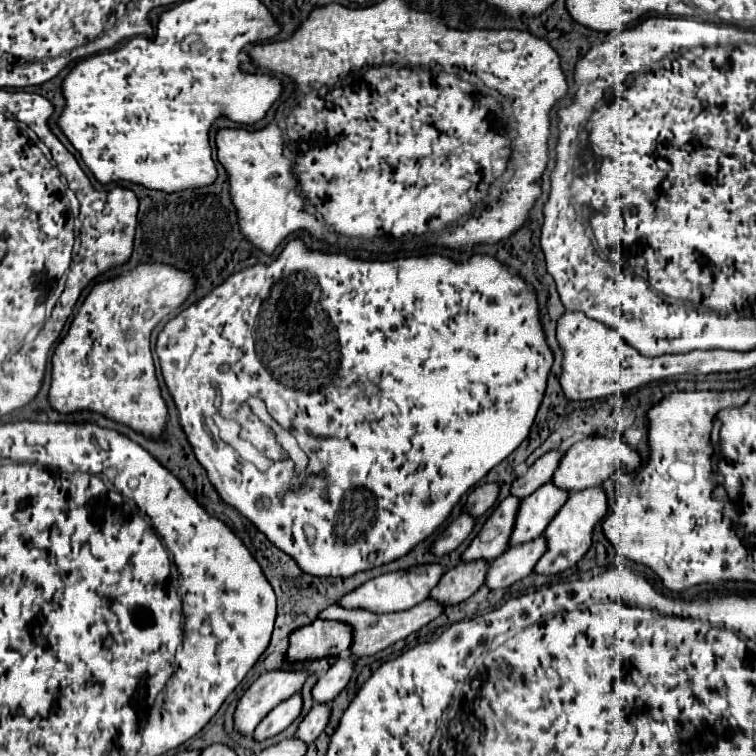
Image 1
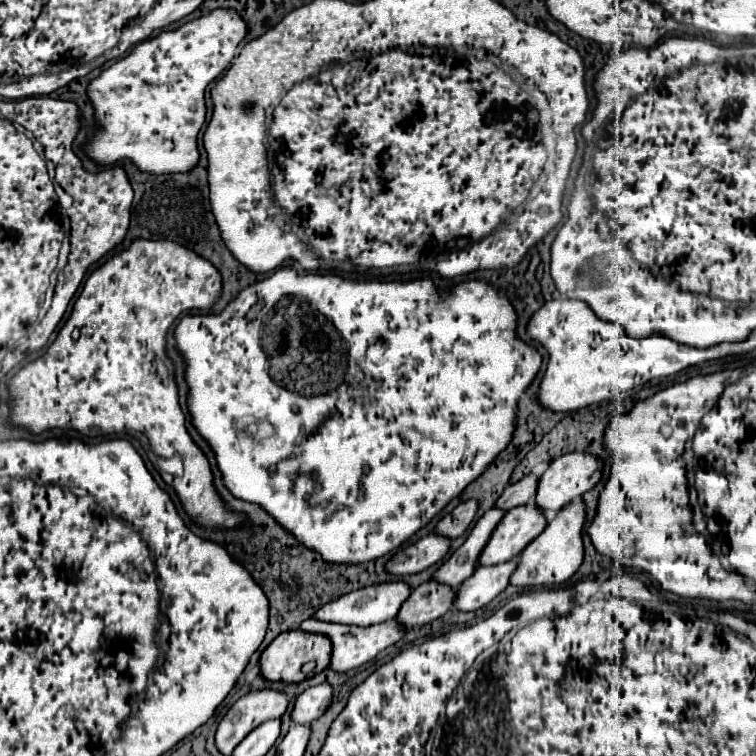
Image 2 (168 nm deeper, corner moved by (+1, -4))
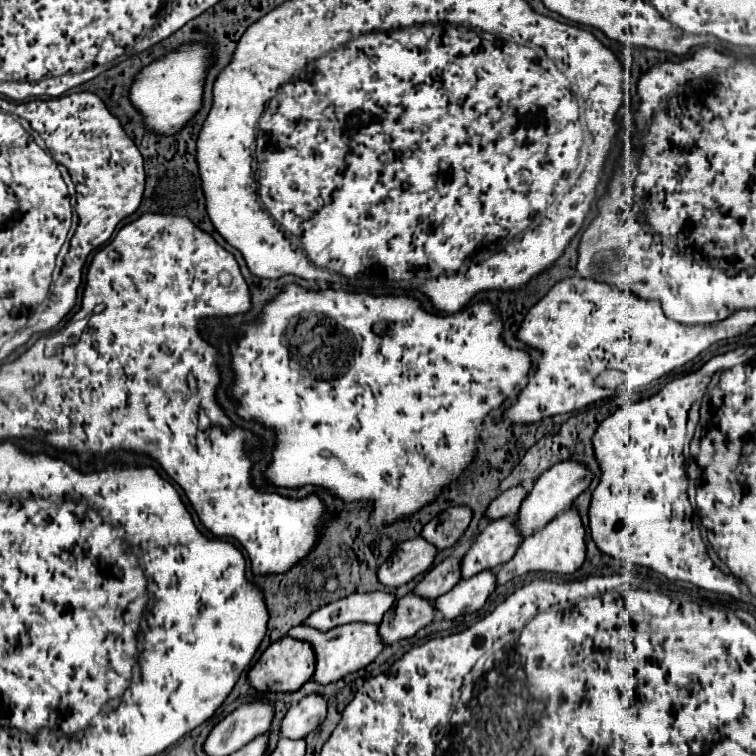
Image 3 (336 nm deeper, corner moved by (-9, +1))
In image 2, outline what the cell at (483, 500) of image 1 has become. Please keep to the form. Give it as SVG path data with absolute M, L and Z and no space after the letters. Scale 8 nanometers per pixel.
M468 499L464 503L460 503L452 513L448 513L446 517L440 519L440 523L436 527L436 533L446 535L450 539L460 537L470 527L476 511L478 511L478 501L476 499Z

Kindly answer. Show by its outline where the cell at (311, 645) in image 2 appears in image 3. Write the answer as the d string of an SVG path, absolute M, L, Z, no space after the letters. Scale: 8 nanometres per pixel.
M286 636L264 650L260 660L250 668L248 680L252 688L256 688L258 692L296 692L302 684L306 684L312 678L314 666L316 658L312 646Z

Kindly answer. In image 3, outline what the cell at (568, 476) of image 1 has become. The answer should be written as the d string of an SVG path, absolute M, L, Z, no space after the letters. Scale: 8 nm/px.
M572 460L560 462L560 464L552 466L550 470L546 470L534 482L534 488L528 492L528 496L524 498L524 502L518 510L516 524L520 524L520 534L526 538L526 536L532 536L542 526L546 526L558 512L566 510L572 504L572 500L588 488L590 482L592 482L592 472L588 468L584 468L582 464L578 464L578 462L572 462Z

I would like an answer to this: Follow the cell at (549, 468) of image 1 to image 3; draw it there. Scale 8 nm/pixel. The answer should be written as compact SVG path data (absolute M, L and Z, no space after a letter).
M522 486L510 488L502 492L498 498L490 502L490 506L484 512L484 518L488 520L498 520L498 518L512 518L518 514L520 502L526 498L526 490Z

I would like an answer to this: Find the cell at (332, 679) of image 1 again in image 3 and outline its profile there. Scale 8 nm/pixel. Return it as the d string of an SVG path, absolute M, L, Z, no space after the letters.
M306 696L296 706L290 706L280 724L280 738L306 738L326 716L326 700L322 696Z

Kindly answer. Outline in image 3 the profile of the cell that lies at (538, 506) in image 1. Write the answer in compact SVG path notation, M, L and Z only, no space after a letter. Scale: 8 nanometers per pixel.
M500 518L490 522L462 556L462 578L470 578L484 570L496 570L506 564L516 548L520 546L522 536L514 524L514 518Z

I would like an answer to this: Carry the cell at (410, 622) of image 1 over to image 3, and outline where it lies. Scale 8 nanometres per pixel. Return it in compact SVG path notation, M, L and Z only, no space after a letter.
M362 622L342 624L338 628L332 628L330 632L320 632L320 630L300 624L300 626L292 628L292 632L288 632L288 636L294 640L302 640L302 642L312 644L312 650L316 652L316 670L314 670L312 680L322 686L332 684L336 680L344 678L346 674L352 674L352 672L368 666L384 648L378 638L378 626L376 624L362 624Z

